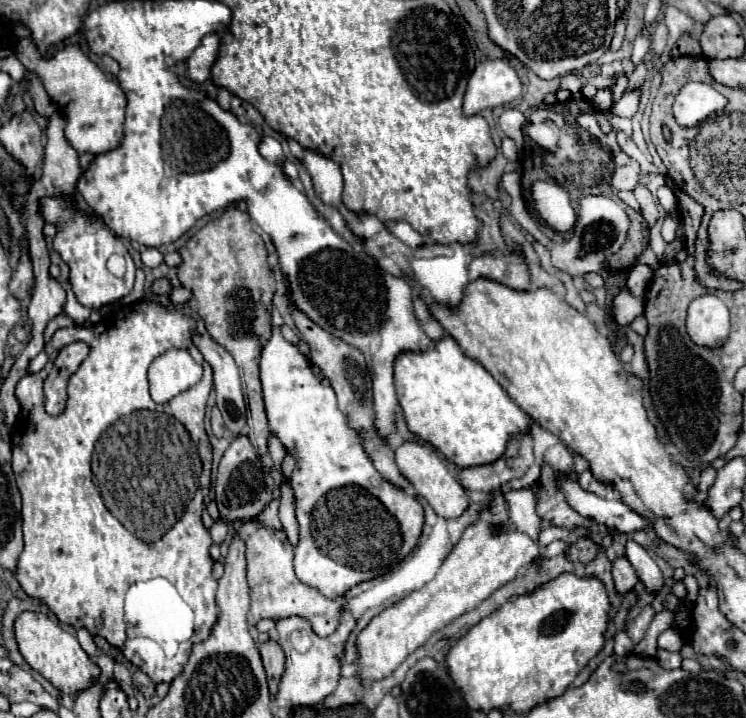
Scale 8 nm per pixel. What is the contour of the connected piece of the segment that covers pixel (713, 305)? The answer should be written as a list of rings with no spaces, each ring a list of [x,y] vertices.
[[[702,295],[688,307],[686,329],[696,345],[715,349],[724,344],[730,331],[730,313],[714,295]]]

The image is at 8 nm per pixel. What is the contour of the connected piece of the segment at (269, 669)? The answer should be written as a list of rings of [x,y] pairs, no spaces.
[[[266,641],[262,643],[260,647],[260,655],[262,655],[262,661],[264,661],[264,669],[266,669],[266,675],[268,675],[268,685],[270,685],[270,695],[276,697],[278,693],[278,683],[282,679],[282,673],[284,673],[284,663],[286,663],[286,655],[280,647],[278,641]]]

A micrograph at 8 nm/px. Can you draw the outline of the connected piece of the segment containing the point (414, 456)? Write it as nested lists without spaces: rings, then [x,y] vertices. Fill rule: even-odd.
[[[404,443],[396,451],[396,463],[398,463],[402,475],[414,485],[416,493],[430,503],[430,507],[436,511],[436,515],[440,515],[444,519],[456,519],[468,509],[468,505],[470,505],[468,491],[462,487],[462,483],[458,479],[454,479],[450,475],[448,467],[440,461],[440,457],[432,445]]]

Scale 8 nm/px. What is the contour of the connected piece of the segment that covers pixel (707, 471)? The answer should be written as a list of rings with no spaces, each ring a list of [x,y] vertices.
[[[704,467],[702,469],[702,477],[698,481],[698,493],[700,493],[700,499],[704,501],[706,495],[708,495],[708,489],[714,485],[716,481],[716,469],[714,467]]]

